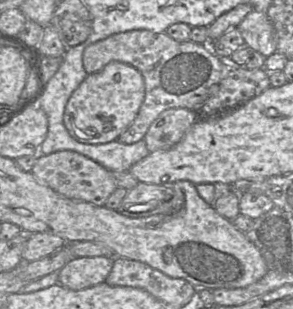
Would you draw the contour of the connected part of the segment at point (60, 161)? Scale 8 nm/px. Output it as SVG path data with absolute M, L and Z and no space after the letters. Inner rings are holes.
M60 150L39 157L31 173L42 184L69 199L81 200L104 206L107 198L115 191L117 185L106 169L96 161L72 150Z

